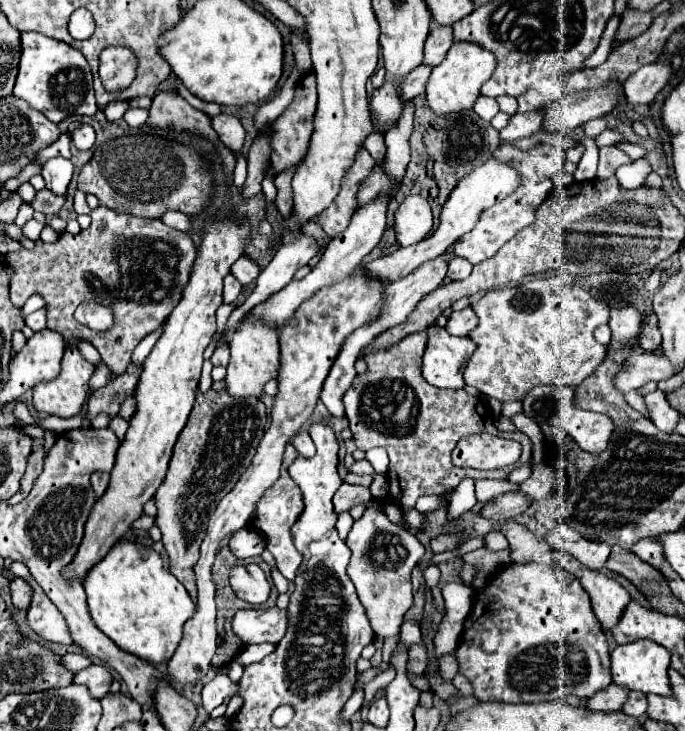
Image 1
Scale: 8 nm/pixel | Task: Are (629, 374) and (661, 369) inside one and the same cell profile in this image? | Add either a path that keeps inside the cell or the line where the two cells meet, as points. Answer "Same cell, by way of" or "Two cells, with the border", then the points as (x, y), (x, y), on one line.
Same cell, by way of (646, 365)

